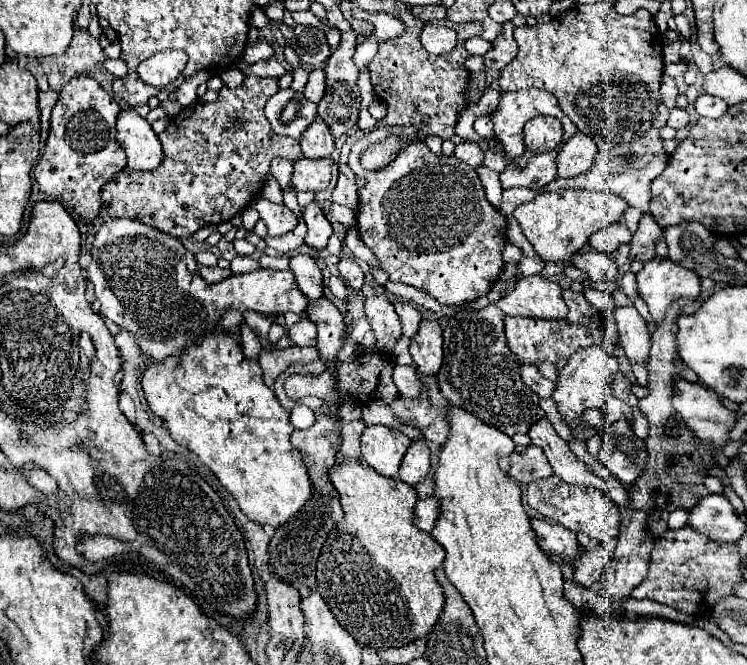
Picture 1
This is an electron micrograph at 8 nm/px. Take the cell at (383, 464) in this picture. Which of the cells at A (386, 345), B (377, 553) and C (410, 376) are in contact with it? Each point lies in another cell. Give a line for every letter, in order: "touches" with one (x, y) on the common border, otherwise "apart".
A: apart
B: touches (376, 470)
C: apart

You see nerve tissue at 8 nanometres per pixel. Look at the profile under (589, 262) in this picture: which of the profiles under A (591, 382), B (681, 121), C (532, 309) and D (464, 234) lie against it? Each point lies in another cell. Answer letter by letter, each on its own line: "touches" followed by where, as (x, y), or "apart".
A: apart
B: apart
C: apart
D: apart

